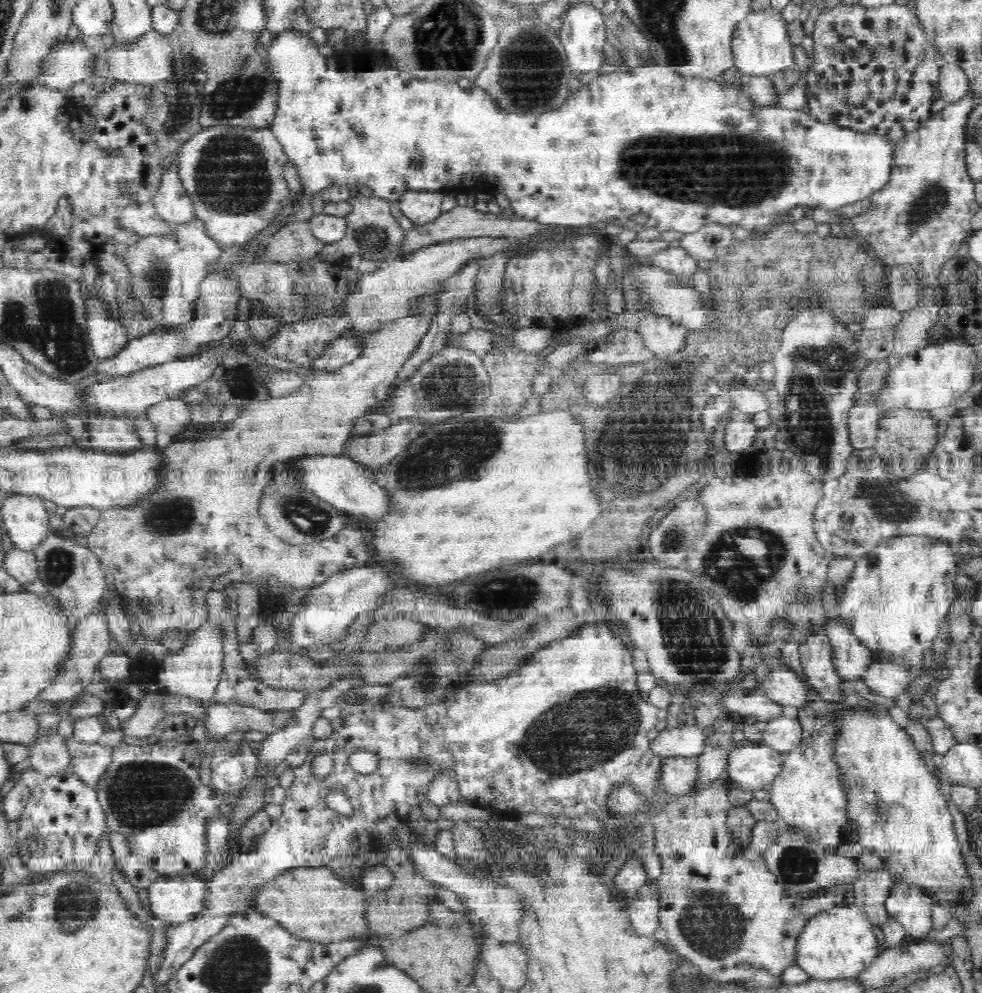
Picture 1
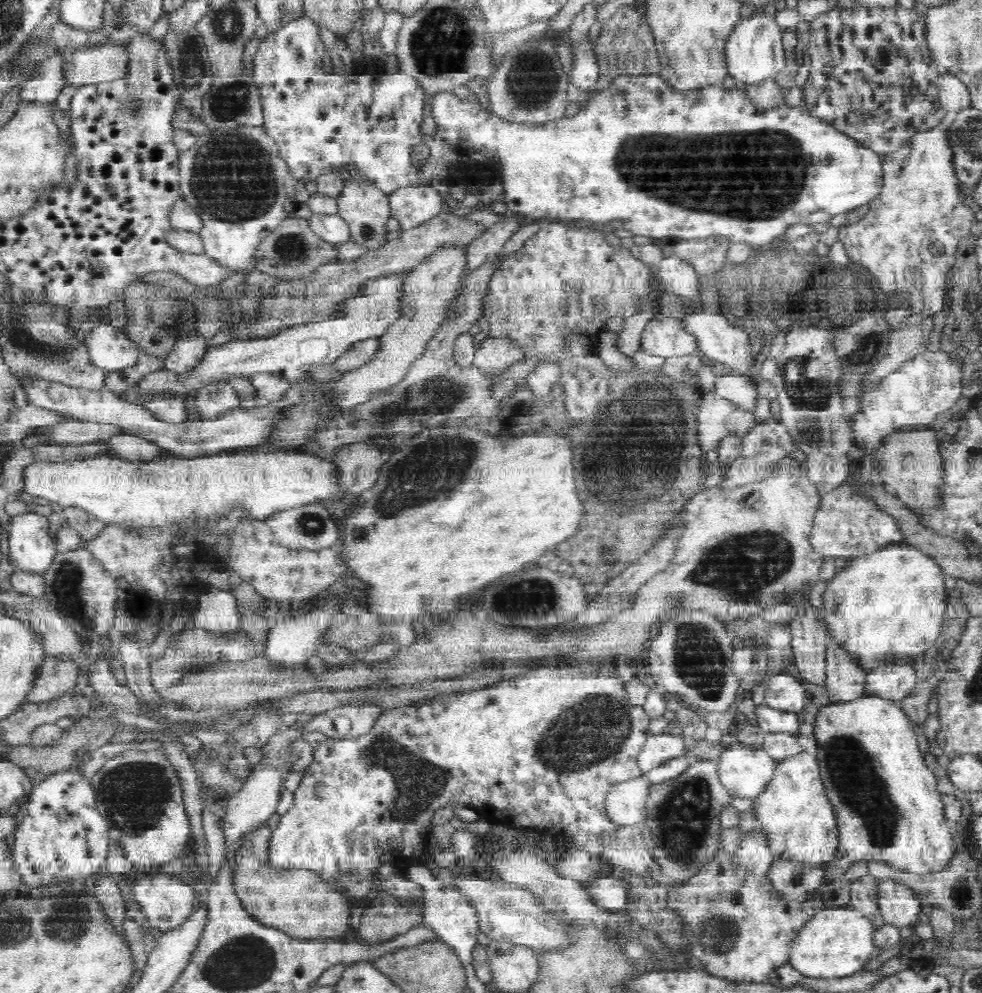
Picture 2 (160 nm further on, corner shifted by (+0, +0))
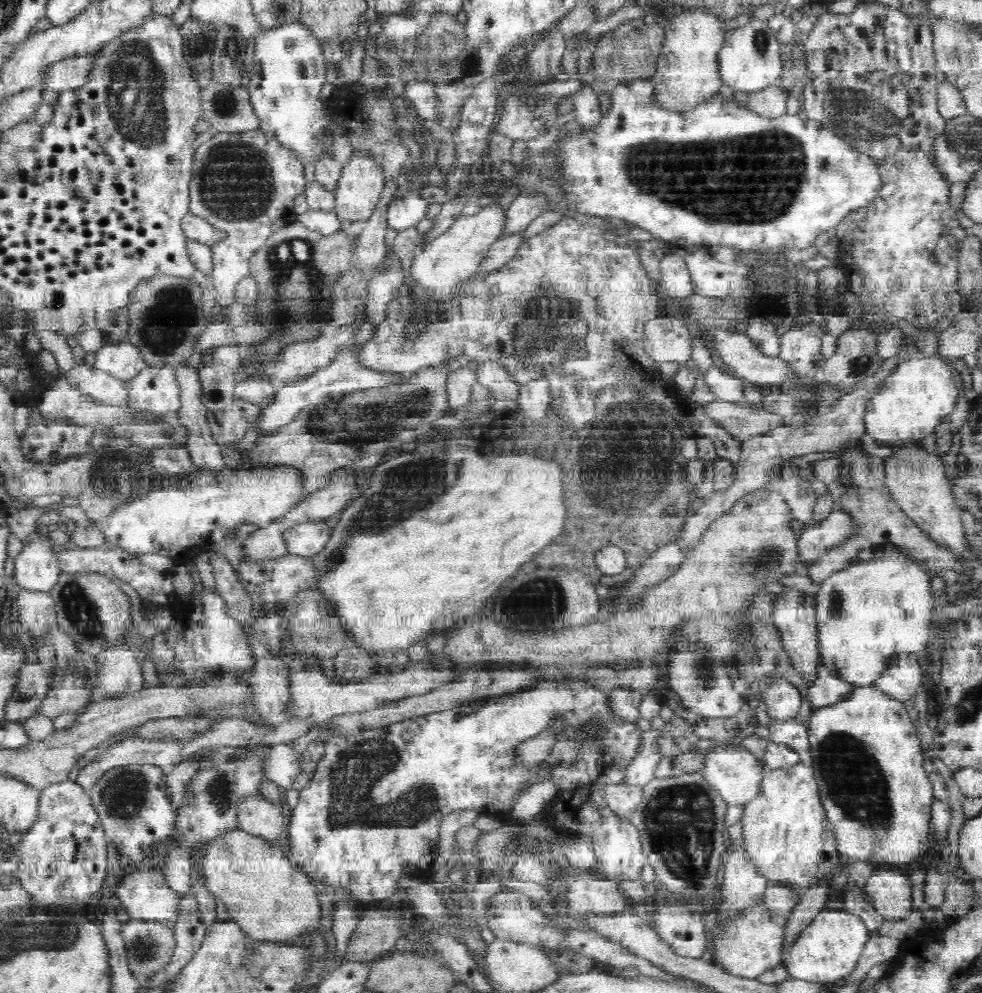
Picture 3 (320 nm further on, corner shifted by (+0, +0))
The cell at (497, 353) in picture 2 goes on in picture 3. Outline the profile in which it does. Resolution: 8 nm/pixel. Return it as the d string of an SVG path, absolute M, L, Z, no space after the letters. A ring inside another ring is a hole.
M482 360L478 362L475 371L477 381L489 388L493 399L515 400L517 398L518 384L499 360Z

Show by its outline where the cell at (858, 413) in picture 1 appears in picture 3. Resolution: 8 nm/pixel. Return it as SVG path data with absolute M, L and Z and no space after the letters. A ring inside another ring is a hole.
M924 355L902 361L871 396L864 413L865 434L876 445L892 446L934 433L942 419L954 411L958 388L951 367L939 356Z

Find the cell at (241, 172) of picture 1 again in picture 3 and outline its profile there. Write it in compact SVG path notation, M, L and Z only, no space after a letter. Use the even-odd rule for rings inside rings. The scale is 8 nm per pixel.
M259 128L246 132L216 132L210 140L197 145L192 154L189 211L208 221L221 234L219 239L209 245L212 251L210 275L216 290L217 304L229 304L235 300L236 285L242 278L250 275L254 253L268 236L279 231L288 222L297 220L294 200L298 194L305 192L307 186L304 165Z

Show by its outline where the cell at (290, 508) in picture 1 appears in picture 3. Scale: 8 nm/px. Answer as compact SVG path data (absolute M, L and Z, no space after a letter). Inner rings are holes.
M326 520L297 523L283 531L283 540L290 555L313 558L330 541L332 530Z

